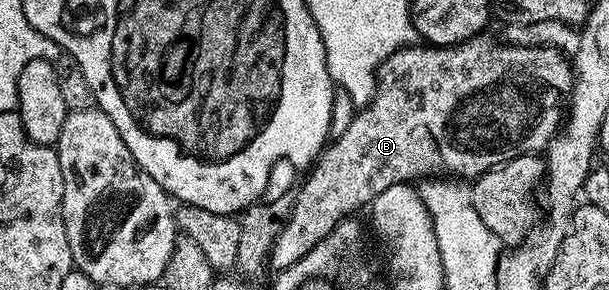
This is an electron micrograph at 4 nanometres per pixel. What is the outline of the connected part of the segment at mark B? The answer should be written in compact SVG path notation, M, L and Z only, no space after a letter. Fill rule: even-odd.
M482 33L473 39L456 43L450 47L410 45L391 53L391 57L387 57L387 61L383 61L381 68L377 70L377 91L374 93L372 101L360 108L356 112L357 116L346 125L345 132L337 140L334 138L322 150L312 164L305 184L296 188L297 196L294 208L291 209L290 219L282 227L273 251L269 254L270 268L274 272L286 271L288 267L295 265L295 261L307 257L307 253L311 253L311 249L315 249L315 245L319 245L319 241L323 241L323 237L327 237L327 233L331 233L331 229L335 229L335 225L339 225L344 219L356 216L360 207L368 208L373 199L379 197L379 193L383 193L383 189L391 189L391 185L421 181L426 177L452 177L458 181L472 181L478 175L490 171L492 167L499 167L502 163L511 161L515 157L544 152L554 135L558 134L563 123L563 116L567 111L567 96L572 92L574 76L570 60L555 47L524 47L518 43L500 42L496 43L489 33Z

